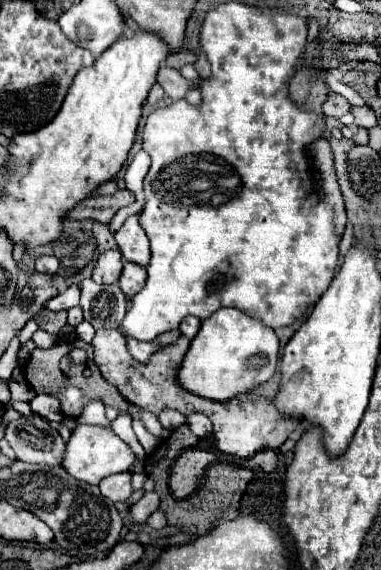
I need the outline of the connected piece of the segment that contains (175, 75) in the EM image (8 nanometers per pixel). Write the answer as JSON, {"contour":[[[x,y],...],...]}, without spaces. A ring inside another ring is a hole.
{"contour":[[[162,65],[160,71],[158,71],[158,83],[162,85],[162,89],[166,91],[166,97],[168,97],[170,101],[178,101],[178,99],[184,99],[186,91],[188,91],[192,85],[198,85],[200,79],[188,81],[188,79],[184,79],[176,69],[170,69],[170,67]]]}

